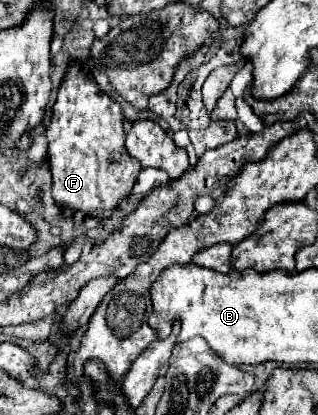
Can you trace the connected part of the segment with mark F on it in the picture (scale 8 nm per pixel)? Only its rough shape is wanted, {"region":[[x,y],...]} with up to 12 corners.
{"region":[[74,63],[48,125],[52,197],[94,217],[140,163],[122,109]]}

